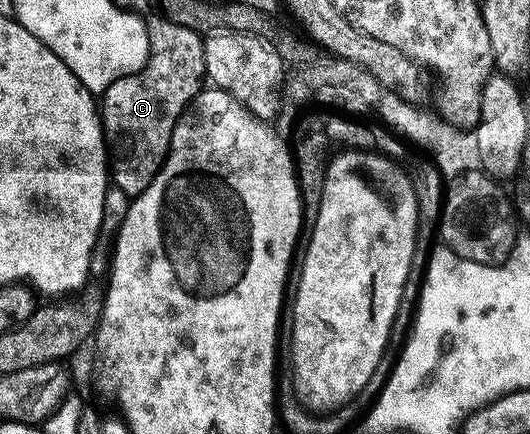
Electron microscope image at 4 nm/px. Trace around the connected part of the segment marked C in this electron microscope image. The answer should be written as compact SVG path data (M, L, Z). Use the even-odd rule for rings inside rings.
M161 21L150 22L147 31L149 55L143 69L117 79L101 94L103 131L113 158L109 177L114 188L125 191L132 199L140 197L149 183L153 183L167 160L176 123L200 96L205 85L207 68L203 58L203 37L176 21Z

